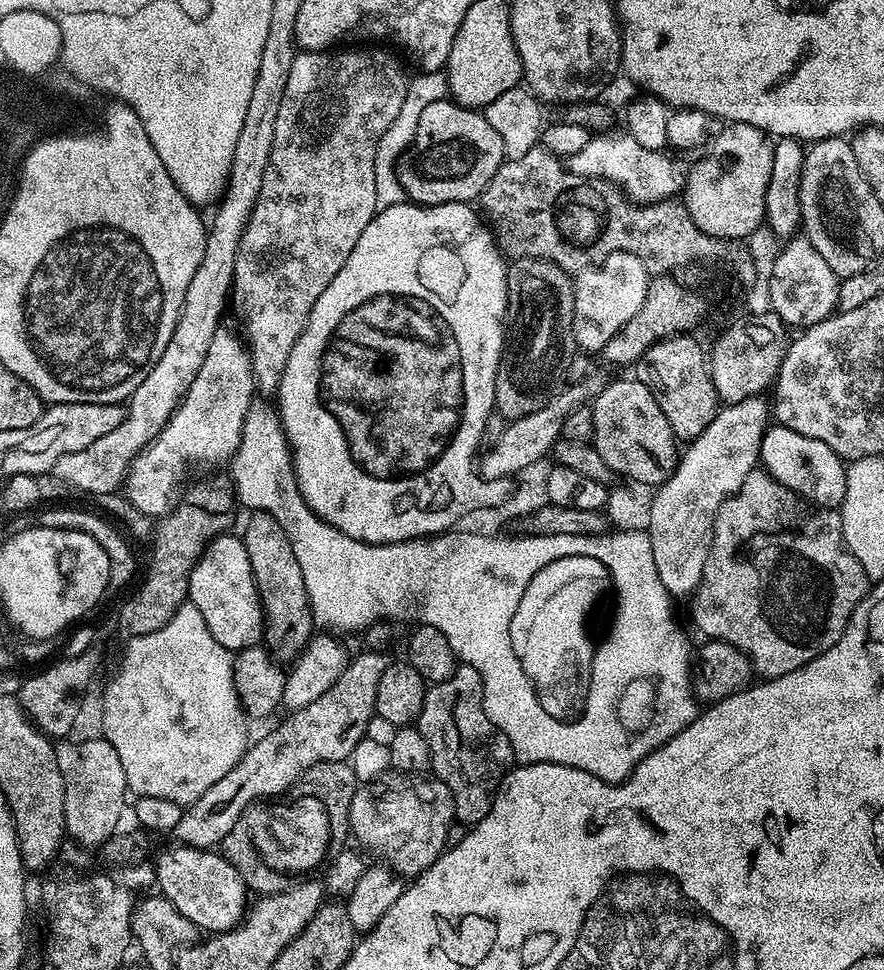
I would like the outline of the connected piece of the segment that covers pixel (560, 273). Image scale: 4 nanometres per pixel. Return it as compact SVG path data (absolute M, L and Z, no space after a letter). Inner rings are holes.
M522 256L508 264L508 317L495 399L495 411L508 422L541 408L564 384L567 362L574 355L573 283L569 273L549 260Z

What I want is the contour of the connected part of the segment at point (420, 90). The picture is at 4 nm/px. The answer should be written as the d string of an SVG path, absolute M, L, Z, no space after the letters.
M443 71L416 74L416 77L413 75L409 79L406 98L402 98L402 110L398 110L398 118L394 118L394 122L390 122L386 134L382 134L374 154L374 194L380 208L405 203L406 195L403 186L400 185L398 171L400 157L412 145L412 139L418 130L418 122L422 118L422 110L426 110L426 106L430 106L430 102L438 102L448 95L448 78Z

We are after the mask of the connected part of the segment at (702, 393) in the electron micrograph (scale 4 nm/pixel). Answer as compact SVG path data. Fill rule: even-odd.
M681 334L671 336L669 340L660 340L645 350L634 365L635 379L640 380L642 386L646 386L650 390L650 394L654 394L658 406L662 406L662 414L666 414L666 422L670 422L670 430L680 442L696 440L698 434L702 434L702 430L706 430L706 426L710 426L710 422L714 422L717 412L722 407L722 401L714 390L714 382L708 369L705 345L703 348L694 337L695 335L692 334Z

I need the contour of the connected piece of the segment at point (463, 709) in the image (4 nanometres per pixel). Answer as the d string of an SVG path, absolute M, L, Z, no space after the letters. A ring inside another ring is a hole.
M457 663L453 676L446 678L446 682L431 685L425 691L418 727L430 746L431 771L434 773L435 779L442 781L454 798L455 819L459 823L461 820L464 826L482 822L482 818L486 818L486 814L490 814L492 800L495 798L497 790L500 789L505 774L513 767L514 757L506 734L502 734L502 730L498 730L494 726L494 722L490 722L490 718L484 713L482 678L478 674L478 670L474 670L474 666Z

